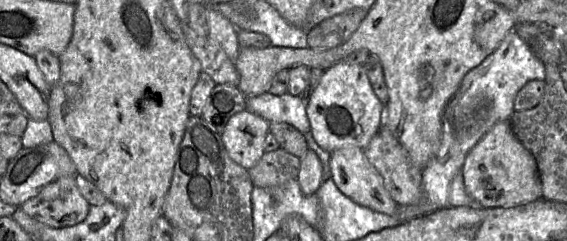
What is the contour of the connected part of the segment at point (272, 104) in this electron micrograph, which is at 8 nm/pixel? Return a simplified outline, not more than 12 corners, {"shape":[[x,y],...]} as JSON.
{"shape":[[289,93],[247,97],[246,110],[311,132],[307,102]]}

